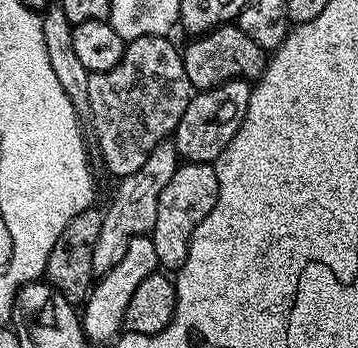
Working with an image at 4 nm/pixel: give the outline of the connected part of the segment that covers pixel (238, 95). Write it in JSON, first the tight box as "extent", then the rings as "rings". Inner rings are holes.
{"extent":[172,80,253,164],"rings":[[[229,80],[217,88],[206,88],[189,97],[187,110],[179,118],[179,126],[172,134],[172,142],[177,148],[178,157],[190,164],[213,164],[227,150],[227,142],[235,138],[253,89],[250,81]]]}

